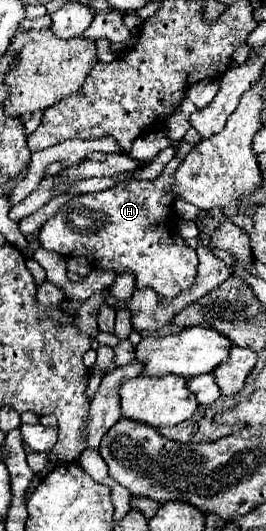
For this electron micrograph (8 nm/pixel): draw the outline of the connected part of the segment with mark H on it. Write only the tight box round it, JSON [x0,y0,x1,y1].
[39,156,199,300]

